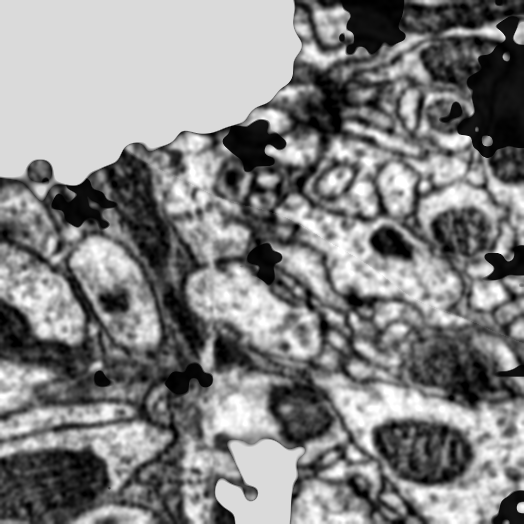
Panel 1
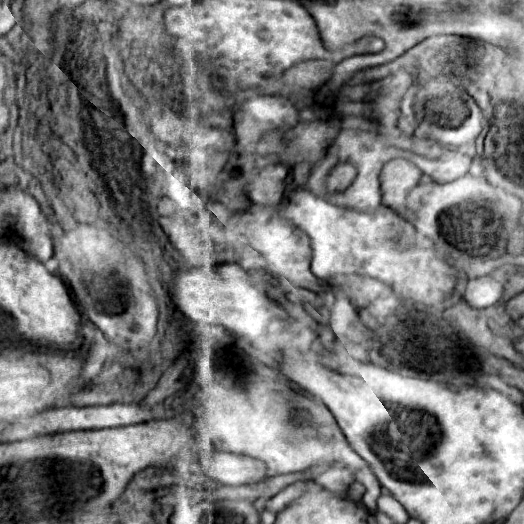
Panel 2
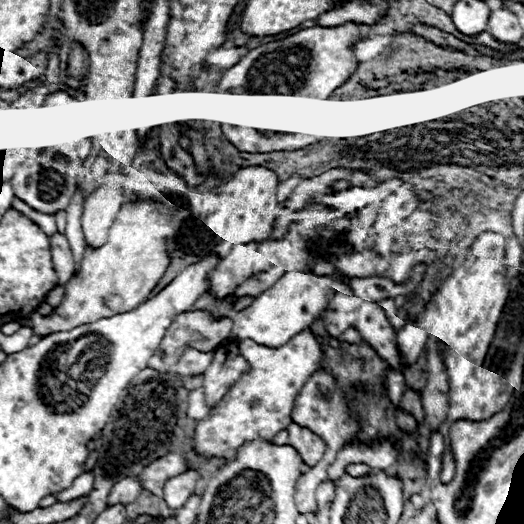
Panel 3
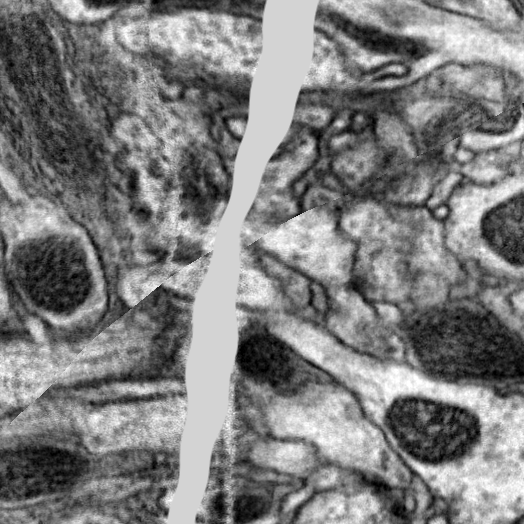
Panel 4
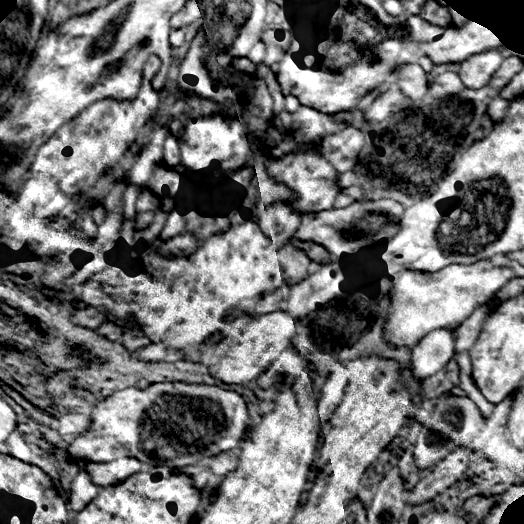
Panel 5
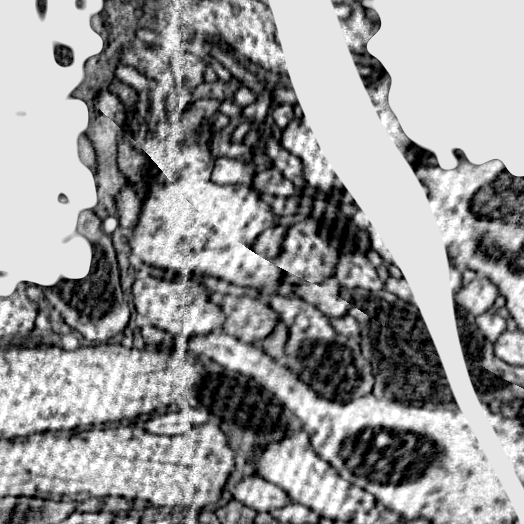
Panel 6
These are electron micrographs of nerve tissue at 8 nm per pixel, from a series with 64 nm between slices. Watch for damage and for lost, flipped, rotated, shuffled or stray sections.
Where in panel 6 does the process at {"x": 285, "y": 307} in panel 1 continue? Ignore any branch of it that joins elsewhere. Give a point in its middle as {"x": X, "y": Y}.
{"x": 181, "y": 307}

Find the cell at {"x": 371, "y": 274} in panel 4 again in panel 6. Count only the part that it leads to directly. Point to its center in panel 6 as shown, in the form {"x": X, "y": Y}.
{"x": 308, "y": 259}

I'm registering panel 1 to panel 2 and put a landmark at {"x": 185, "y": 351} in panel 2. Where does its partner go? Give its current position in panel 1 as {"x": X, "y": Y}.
{"x": 189, "y": 347}

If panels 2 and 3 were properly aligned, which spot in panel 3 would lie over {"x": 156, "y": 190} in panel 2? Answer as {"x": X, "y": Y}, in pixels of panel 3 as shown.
{"x": 359, "y": 175}

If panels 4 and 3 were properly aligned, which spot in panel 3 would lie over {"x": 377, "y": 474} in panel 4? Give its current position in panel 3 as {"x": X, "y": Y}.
{"x": 49, "y": 305}

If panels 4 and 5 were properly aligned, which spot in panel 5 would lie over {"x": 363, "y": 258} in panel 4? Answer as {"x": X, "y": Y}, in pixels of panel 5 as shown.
{"x": 294, "y": 191}

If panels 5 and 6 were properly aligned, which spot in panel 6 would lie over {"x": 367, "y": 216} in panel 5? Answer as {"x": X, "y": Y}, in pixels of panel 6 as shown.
{"x": 343, "y": 359}

